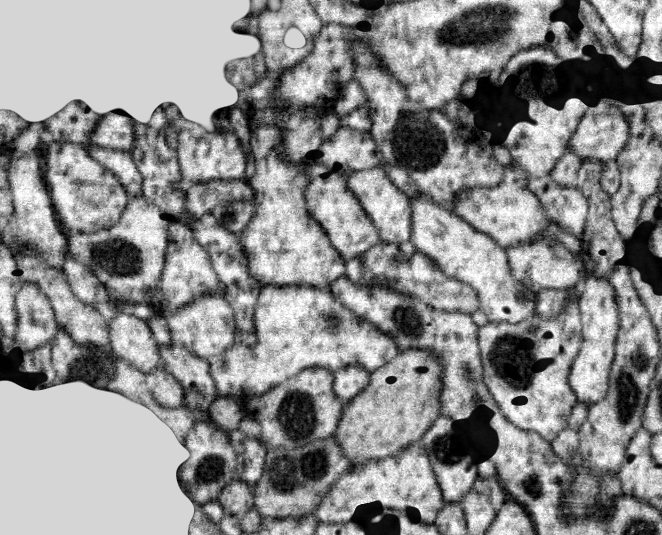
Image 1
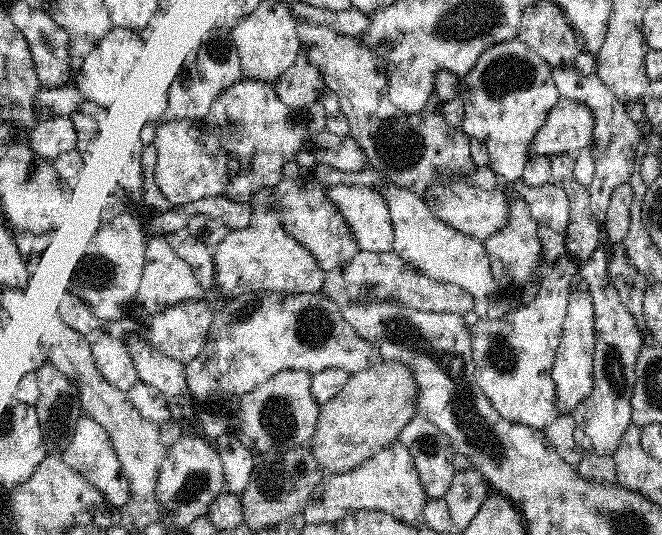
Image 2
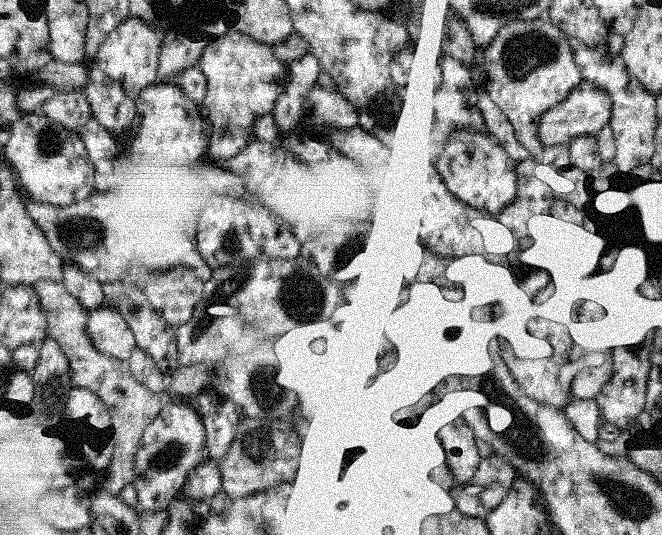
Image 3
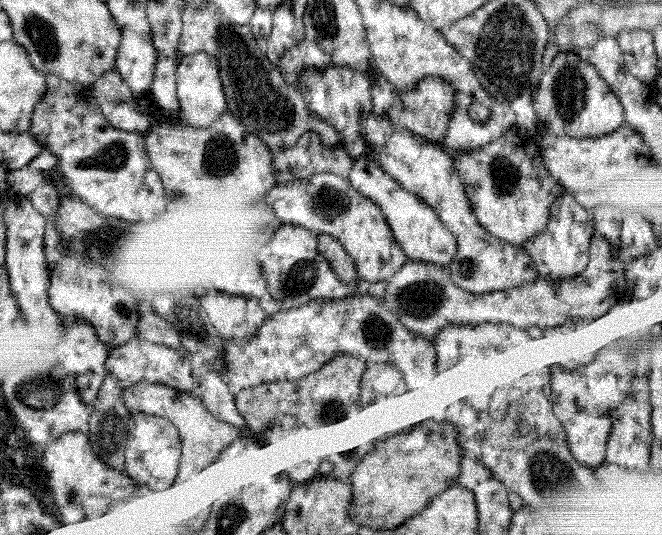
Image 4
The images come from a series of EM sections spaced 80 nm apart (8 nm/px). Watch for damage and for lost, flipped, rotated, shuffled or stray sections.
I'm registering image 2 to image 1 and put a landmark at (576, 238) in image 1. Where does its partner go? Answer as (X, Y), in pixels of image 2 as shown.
(555, 231)

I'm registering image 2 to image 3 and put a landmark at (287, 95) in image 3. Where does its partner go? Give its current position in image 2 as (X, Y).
(302, 133)

